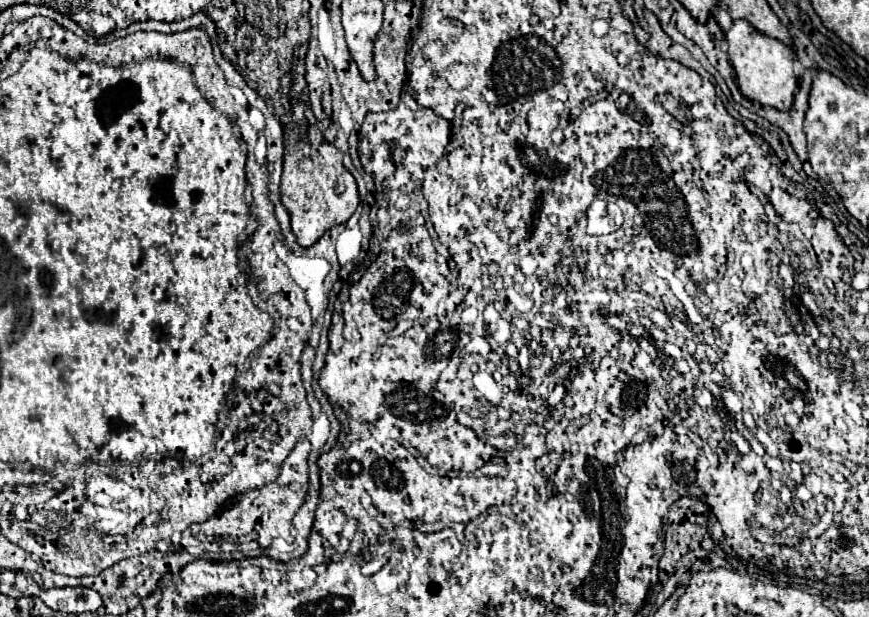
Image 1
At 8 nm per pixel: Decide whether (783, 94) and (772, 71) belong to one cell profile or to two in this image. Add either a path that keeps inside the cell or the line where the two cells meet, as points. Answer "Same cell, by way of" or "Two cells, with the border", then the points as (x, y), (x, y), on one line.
Same cell, by way of (773, 83)

